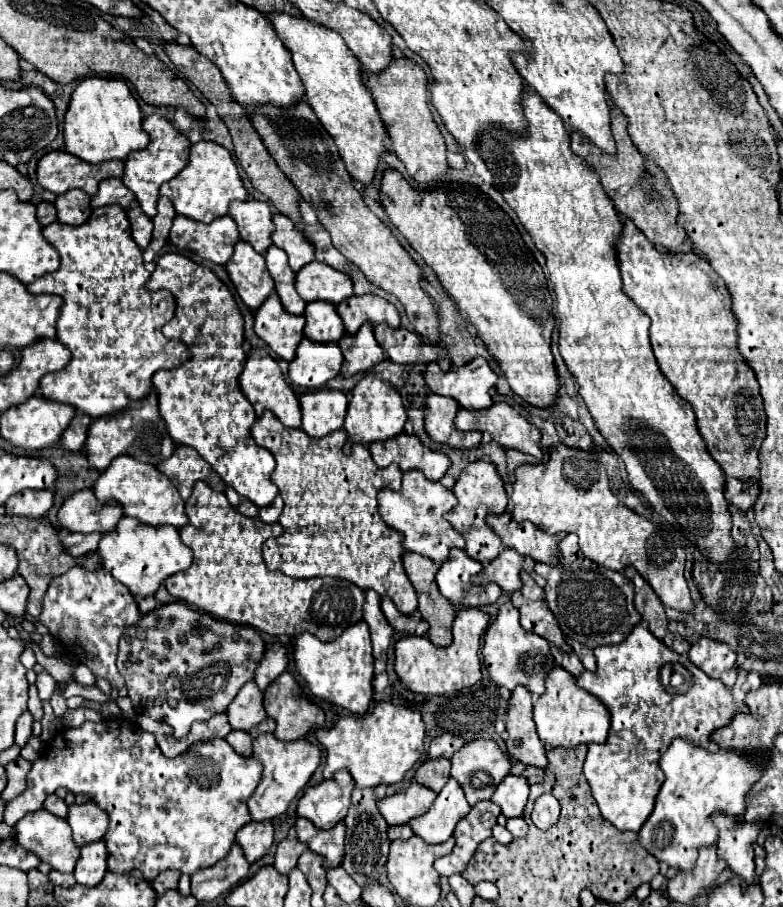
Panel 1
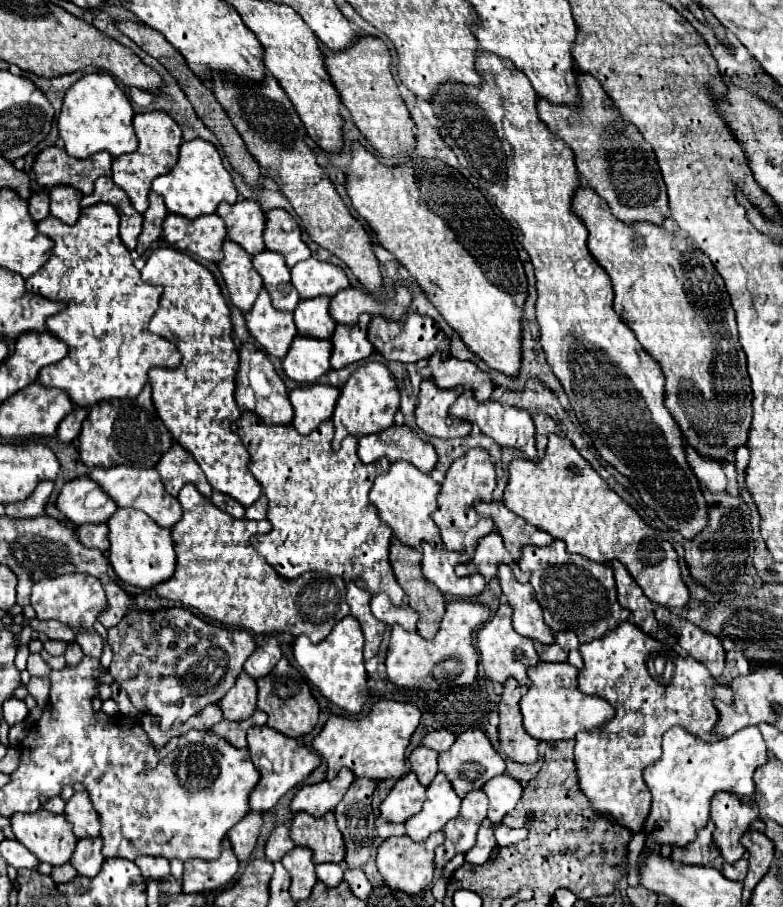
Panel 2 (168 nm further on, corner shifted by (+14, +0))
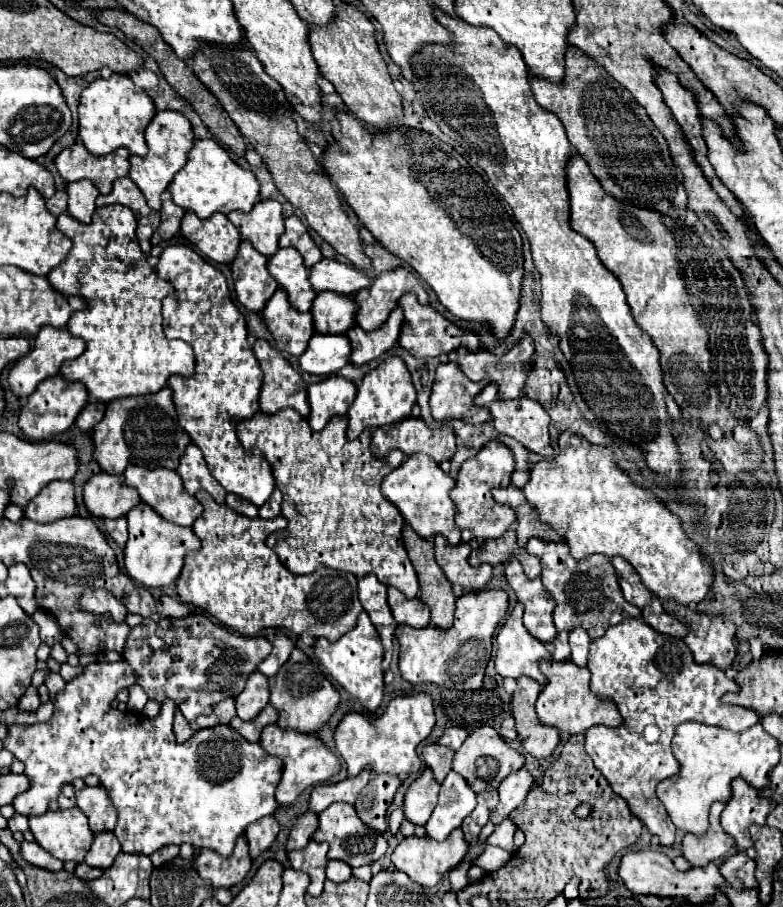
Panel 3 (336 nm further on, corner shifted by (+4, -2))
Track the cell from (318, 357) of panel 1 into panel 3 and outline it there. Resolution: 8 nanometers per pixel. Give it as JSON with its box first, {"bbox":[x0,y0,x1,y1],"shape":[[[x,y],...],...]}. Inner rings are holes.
{"bbox":[298,335,350,375],"shape":[[[312,335],[306,353],[298,359],[300,369],[312,375],[332,375],[348,363],[350,343],[346,335]]]}

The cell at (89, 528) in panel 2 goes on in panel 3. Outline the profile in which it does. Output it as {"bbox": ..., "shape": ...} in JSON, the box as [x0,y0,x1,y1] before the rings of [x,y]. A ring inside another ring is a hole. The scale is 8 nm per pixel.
{"bbox":[104,517,128,547],"shape":[[[118,517],[118,519],[106,519],[104,521],[106,533],[114,539],[114,543],[118,547],[124,547],[126,539],[128,539],[128,531],[126,531],[126,517]]]}

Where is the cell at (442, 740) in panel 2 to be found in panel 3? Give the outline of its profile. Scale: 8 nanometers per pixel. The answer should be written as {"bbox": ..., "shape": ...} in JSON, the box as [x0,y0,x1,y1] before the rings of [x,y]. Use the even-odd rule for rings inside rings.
{"bbox":[438,727,468,751],"shape":[[[450,727],[450,729],[444,731],[444,735],[438,739],[438,743],[456,751],[456,749],[460,749],[460,745],[464,743],[466,735],[468,735],[468,733],[466,733],[464,729],[460,729],[460,727]]]}

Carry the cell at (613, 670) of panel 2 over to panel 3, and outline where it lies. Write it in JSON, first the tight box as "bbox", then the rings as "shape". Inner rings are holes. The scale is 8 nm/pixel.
{"bbox":[586,619,760,845],"shape":[[[624,619],[624,623],[608,627],[600,639],[594,639],[588,669],[592,673],[592,693],[612,699],[624,723],[616,729],[588,729],[586,753],[648,831],[656,833],[662,845],[672,845],[676,827],[656,797],[656,783],[676,775],[676,759],[670,751],[674,729],[684,721],[700,721],[740,733],[756,725],[760,717],[744,707],[722,703],[723,695],[740,691],[739,685],[712,665],[694,663],[682,639],[652,631],[644,619]]]}

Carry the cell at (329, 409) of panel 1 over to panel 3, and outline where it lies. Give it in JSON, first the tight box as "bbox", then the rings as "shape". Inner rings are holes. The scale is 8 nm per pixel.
{"bbox":[308,377,356,431],"shape":[[[328,377],[308,387],[310,415],[308,425],[312,431],[322,431],[322,427],[336,415],[346,415],[350,403],[356,397],[356,387],[344,377]]]}

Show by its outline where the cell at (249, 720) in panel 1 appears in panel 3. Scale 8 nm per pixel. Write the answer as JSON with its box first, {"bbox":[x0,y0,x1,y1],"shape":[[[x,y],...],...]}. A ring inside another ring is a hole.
{"bbox":[236,671,270,721],"shape":[[[254,671],[248,677],[248,683],[244,691],[236,697],[236,711],[242,721],[252,721],[266,705],[270,699],[268,691],[268,679],[260,675],[260,671]]]}

